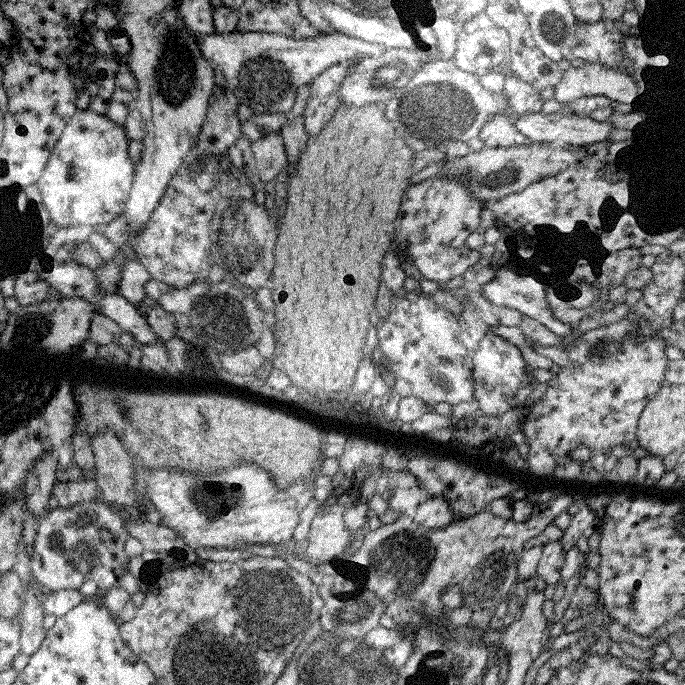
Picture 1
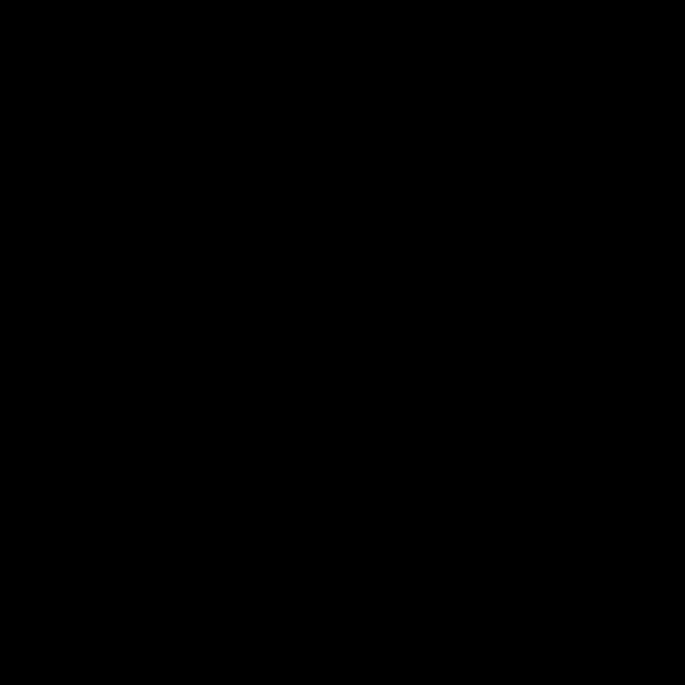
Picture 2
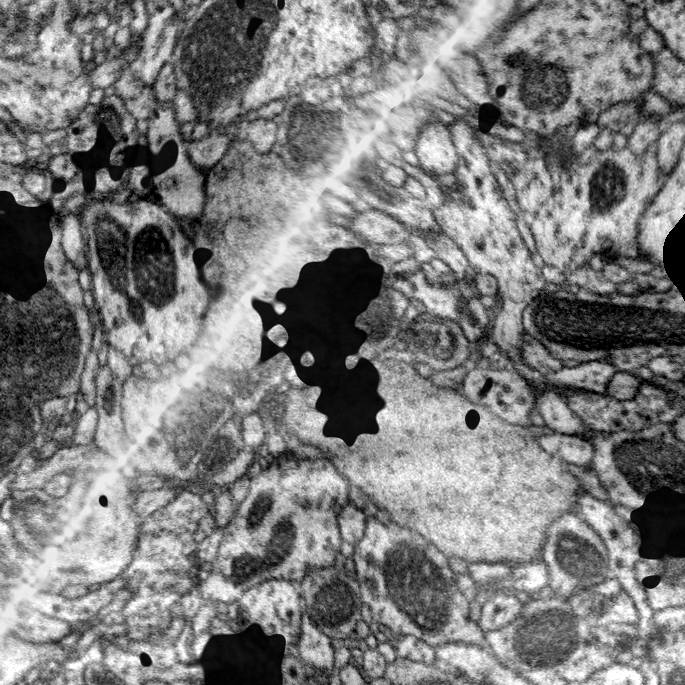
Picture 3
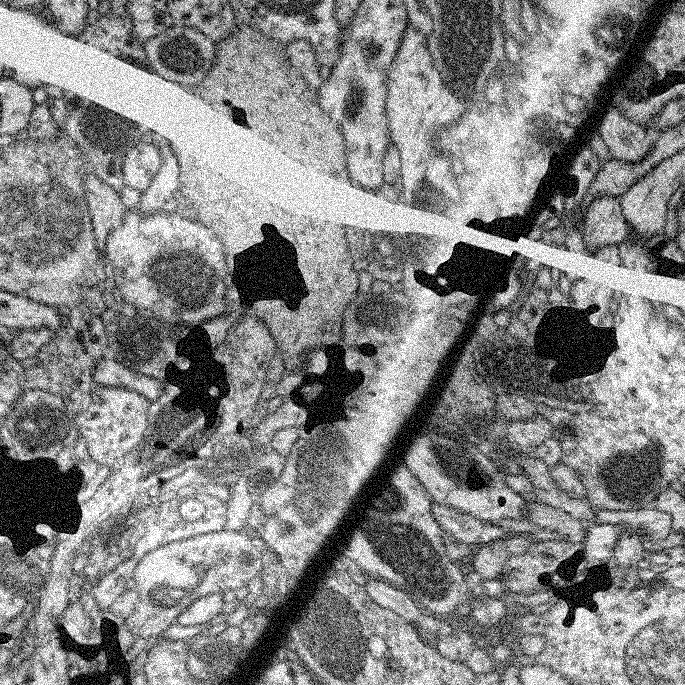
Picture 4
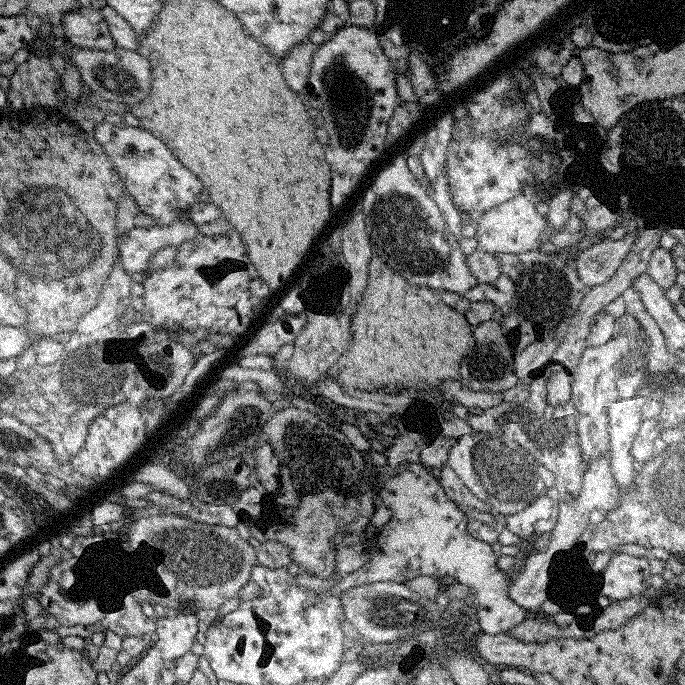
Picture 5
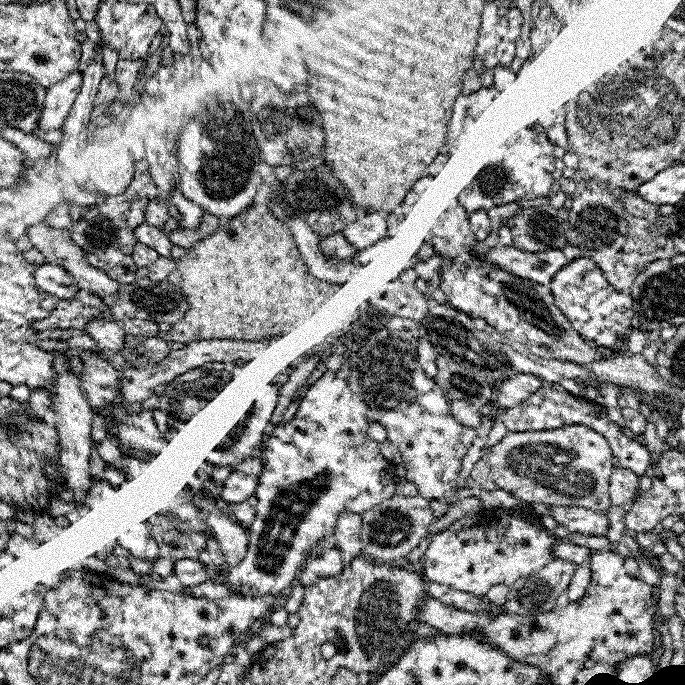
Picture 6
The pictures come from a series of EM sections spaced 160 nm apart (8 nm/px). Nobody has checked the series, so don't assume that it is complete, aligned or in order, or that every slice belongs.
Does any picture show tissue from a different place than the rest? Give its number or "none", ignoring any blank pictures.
none

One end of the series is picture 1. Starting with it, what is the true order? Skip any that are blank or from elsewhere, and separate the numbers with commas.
1, 3, 4, 6, 5

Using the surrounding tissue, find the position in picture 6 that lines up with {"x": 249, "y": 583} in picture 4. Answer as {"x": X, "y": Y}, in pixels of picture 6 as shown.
{"x": 503, "y": 498}

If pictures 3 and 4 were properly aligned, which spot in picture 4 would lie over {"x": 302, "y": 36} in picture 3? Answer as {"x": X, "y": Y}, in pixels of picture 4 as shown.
{"x": 642, "y": 399}

